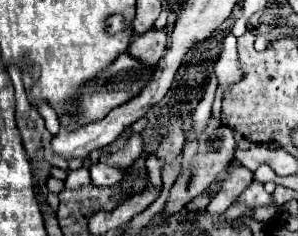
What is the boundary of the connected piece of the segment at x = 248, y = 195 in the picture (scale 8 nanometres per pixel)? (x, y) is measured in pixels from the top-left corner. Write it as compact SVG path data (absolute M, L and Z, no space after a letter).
M251 183L243 193L241 197L237 199L249 207L259 207L259 205L267 205L271 203L271 195L267 195L267 191L263 189L261 183Z

